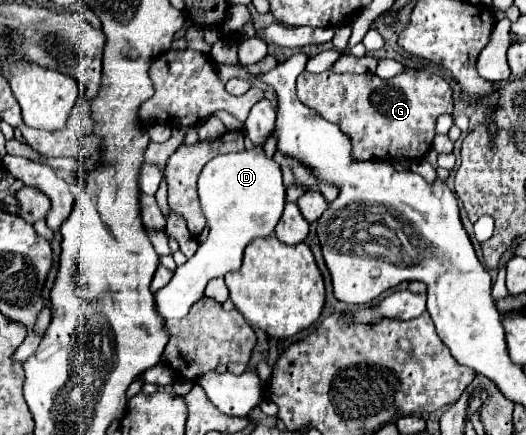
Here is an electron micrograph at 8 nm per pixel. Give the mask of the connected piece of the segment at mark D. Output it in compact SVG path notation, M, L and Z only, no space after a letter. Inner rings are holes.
M266 98L260 100L250 110L248 120L244 122L246 136L250 136L254 146L240 154L216 156L204 166L198 180L198 194L202 212L208 220L208 238L198 246L198 252L184 266L178 266L172 278L174 282L156 292L156 308L165 321L186 316L194 302L202 298L208 280L238 270L248 242L254 238L266 238L274 232L286 202L280 166L264 154L264 144L274 130L274 120L276 110L272 108L272 104ZM188 268L194 270L188 272ZM182 280L190 280L192 284L186 284Z

